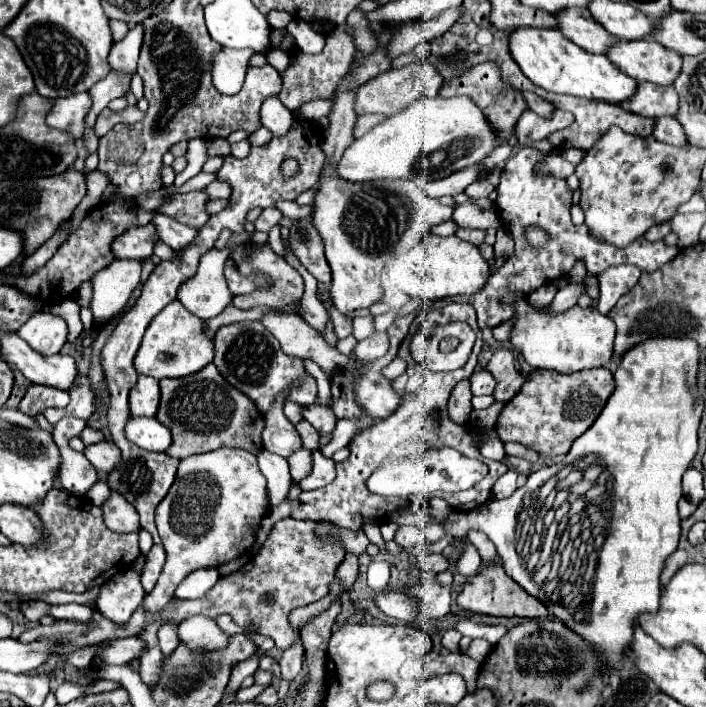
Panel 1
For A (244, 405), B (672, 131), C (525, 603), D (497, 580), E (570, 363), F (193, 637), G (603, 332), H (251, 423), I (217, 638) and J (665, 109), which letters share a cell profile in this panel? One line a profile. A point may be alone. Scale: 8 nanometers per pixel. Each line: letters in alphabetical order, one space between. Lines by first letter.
A H
B
C D
E G
F I
J

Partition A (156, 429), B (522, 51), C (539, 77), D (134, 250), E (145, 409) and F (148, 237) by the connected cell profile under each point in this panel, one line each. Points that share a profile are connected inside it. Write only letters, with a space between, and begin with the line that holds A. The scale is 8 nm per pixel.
A
B C
D F
E

